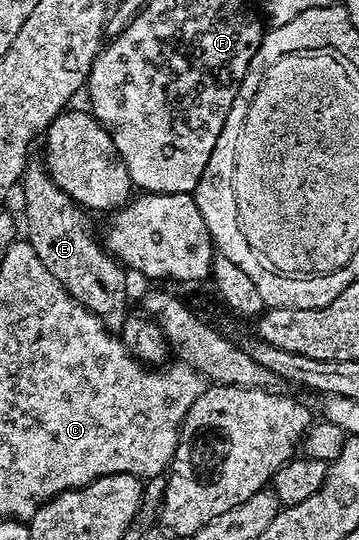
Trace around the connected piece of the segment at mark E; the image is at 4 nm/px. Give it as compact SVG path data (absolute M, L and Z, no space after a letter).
M27 165L20 179L20 191L26 197L26 234L32 252L40 256L40 264L52 272L59 284L74 300L92 312L112 332L121 331L128 313L126 307L127 271L111 257L101 241L89 234L87 211L74 202L53 182L41 165Z

